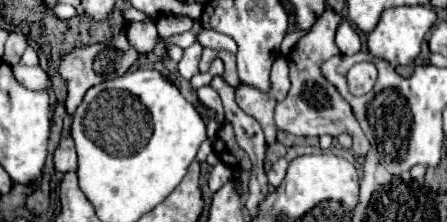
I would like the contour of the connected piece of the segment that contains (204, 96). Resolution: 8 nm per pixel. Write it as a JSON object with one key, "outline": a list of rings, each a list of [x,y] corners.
{"outline":[[[202,86],[202,88],[198,88],[196,94],[198,94],[198,100],[202,104],[206,104],[206,106],[210,106],[210,108],[214,108],[218,112],[218,118],[220,120],[224,118],[224,112],[220,108],[220,96],[218,96],[218,92],[212,86]]]}

